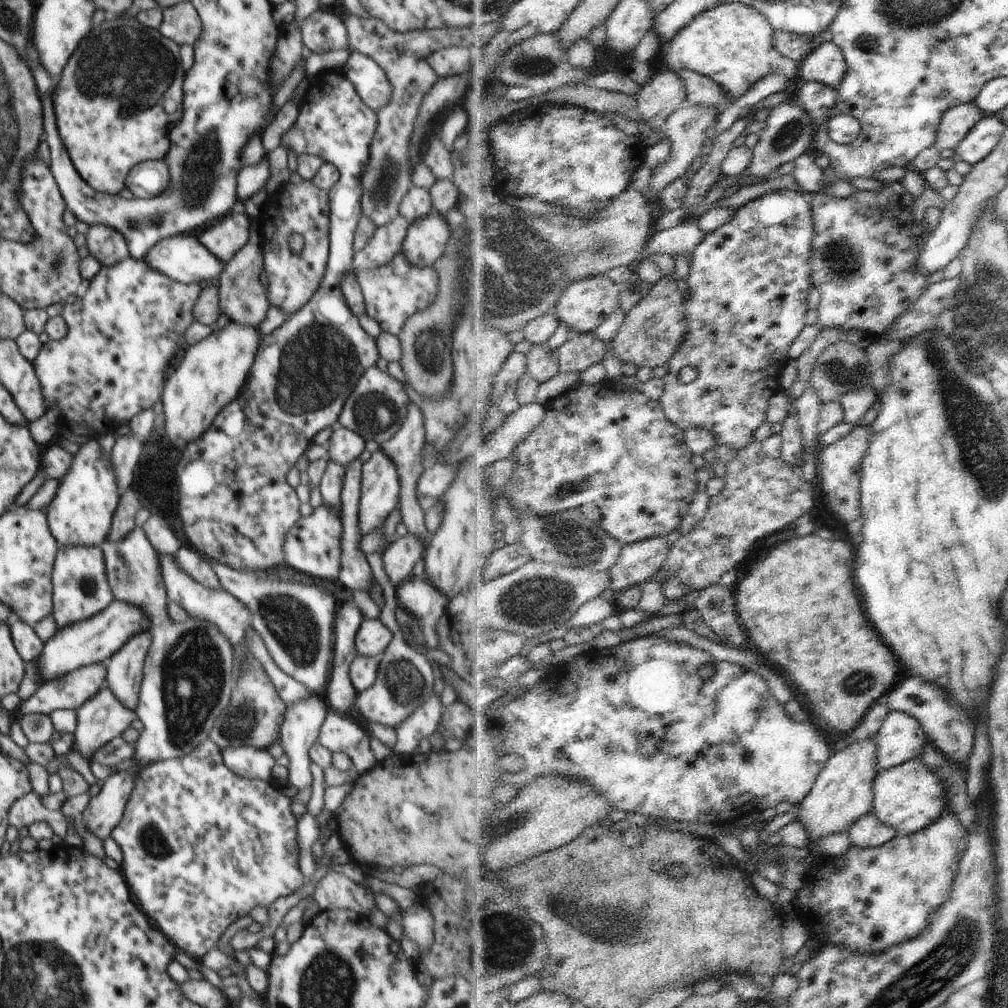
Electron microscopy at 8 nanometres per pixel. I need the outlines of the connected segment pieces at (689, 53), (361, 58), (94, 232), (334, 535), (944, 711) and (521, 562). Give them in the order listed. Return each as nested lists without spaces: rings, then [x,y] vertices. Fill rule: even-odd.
[[[725,3],[700,14],[687,28],[684,28],[670,43],[664,44],[661,55],[669,69],[697,71],[718,82],[728,97],[741,100],[760,80],[776,72],[782,72],[791,79],[800,74],[802,62],[794,61],[776,47],[775,26],[762,12],[743,3]]]
[[[351,50],[351,56],[339,71],[372,111],[378,111],[389,102],[391,87],[384,70],[367,55]]]
[[[90,225],[85,236],[90,255],[102,265],[111,266],[129,258],[125,237],[110,225]]]
[[[324,504],[306,517],[301,517],[291,528],[283,549],[285,562],[300,574],[310,578],[337,580],[340,571],[342,526],[340,509],[334,511]]]
[[[910,677],[900,684],[888,695],[883,697],[881,704],[886,702],[894,711],[903,711],[914,716],[922,726],[926,739],[938,750],[942,751],[948,760],[964,764],[968,762],[968,756],[972,752],[974,742],[974,722],[970,722],[968,714],[960,706],[952,706],[940,690],[940,686],[926,682],[924,678]]]
[[[501,543],[492,556],[489,570],[485,573],[485,583],[513,574],[532,561],[532,554],[522,543],[507,545]]]

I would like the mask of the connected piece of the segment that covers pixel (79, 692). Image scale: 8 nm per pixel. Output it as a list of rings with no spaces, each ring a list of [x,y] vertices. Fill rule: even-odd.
[[[92,664],[74,672],[47,681],[19,705],[23,715],[39,713],[50,715],[59,709],[76,711],[84,702],[94,697],[106,683],[106,666]]]

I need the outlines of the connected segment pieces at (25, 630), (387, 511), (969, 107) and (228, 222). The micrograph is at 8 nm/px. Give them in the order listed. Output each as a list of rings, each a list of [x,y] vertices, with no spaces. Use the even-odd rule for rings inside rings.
[[[10,615],[6,621],[9,625],[12,641],[20,659],[26,664],[36,661],[43,650],[44,642],[28,624]]]
[[[379,448],[372,453],[368,462],[361,468],[361,492],[359,499],[359,528],[361,535],[366,535],[384,525],[387,517],[398,507],[400,478],[393,461]]]
[[[973,101],[952,108],[942,119],[934,147],[939,152],[955,150],[985,117],[986,114]]]
[[[230,212],[197,233],[199,242],[222,263],[228,263],[246,245],[250,217]]]

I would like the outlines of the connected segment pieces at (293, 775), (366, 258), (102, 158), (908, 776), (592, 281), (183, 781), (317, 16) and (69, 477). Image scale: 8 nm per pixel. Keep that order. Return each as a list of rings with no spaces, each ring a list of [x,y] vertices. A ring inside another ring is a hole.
[[[311,694],[308,699],[300,699],[295,704],[288,706],[283,715],[283,722],[276,742],[280,743],[280,746],[284,749],[284,754],[288,757],[287,784],[298,791],[311,786],[312,776],[309,768],[311,763],[309,749],[318,742],[320,728],[325,722],[325,717],[329,710],[325,695]]]
[[[399,214],[388,224],[376,228],[376,232],[366,242],[366,247],[355,250],[353,270],[376,269],[390,262],[396,253],[403,251],[402,244],[410,224]]]
[[[108,17],[99,26],[89,27],[88,30],[90,30],[90,34],[88,34],[86,38],[80,42],[80,45],[76,48],[76,52],[70,56],[68,64],[66,64],[58,82],[55,83],[53,104],[55,109],[56,125],[60,139],[62,140],[62,143],[64,144],[78,175],[93,190],[112,196],[118,195],[122,190],[124,190],[126,187],[126,178],[136,164],[150,160],[164,159],[167,156],[170,149],[168,134],[177,123],[180,123],[180,118],[183,118],[182,84],[185,80],[186,73],[181,64],[181,48],[172,42],[172,40],[162,36],[159,30],[141,25],[134,17]]]
[[[922,756],[917,757],[900,768],[880,774],[880,780],[876,780],[876,808],[873,810],[888,827],[895,827],[899,836],[914,835],[944,816],[946,790],[940,778],[930,772],[922,760]]]
[[[608,274],[576,280],[576,283],[570,284],[556,307],[558,317],[566,326],[573,328],[574,335],[595,331],[612,312],[620,308],[620,298],[624,290],[623,285],[616,284]]]
[[[207,739],[200,747],[197,747],[192,753],[189,753],[187,756],[182,756],[181,758],[176,759],[167,759],[164,761],[159,761],[156,763],[151,763],[147,765],[143,770],[140,770],[139,774],[137,775],[137,780],[135,783],[134,791],[126,804],[123,818],[118,822],[118,825],[112,830],[111,838],[113,838],[118,846],[122,849],[122,853],[124,853],[124,861],[120,864],[120,871],[125,878],[125,882],[129,886],[129,890],[136,902],[136,904],[140,907],[140,910],[146,914],[147,918],[150,922],[158,928],[162,933],[163,936],[172,944],[174,945],[177,950],[186,953],[189,957],[194,960],[202,960],[202,958],[212,950],[215,946],[217,946],[220,938],[224,935],[224,932],[228,929],[228,927],[237,922],[240,918],[247,916],[250,914],[251,909],[254,906],[262,906],[268,907],[270,904],[278,900],[280,897],[286,897],[295,893],[299,888],[303,886],[303,875],[300,873],[298,869],[298,852],[297,852],[297,820],[298,818],[294,817],[290,812],[290,804],[294,802],[292,798],[288,798],[283,795],[281,786],[278,782],[269,781],[268,784],[264,783],[262,780],[253,779],[250,781],[249,779],[237,776],[234,772],[231,772],[230,769],[227,768],[223,757],[221,756],[222,752],[216,747],[216,744],[211,739]]]
[[[321,7],[304,20],[301,32],[303,44],[311,53],[324,55],[350,48],[345,24],[330,7]]]
[[[96,439],[82,444],[79,452],[72,456],[69,472],[59,481],[58,492],[46,510],[50,533],[59,545],[101,546],[110,531],[122,494],[111,456],[103,453]]]

